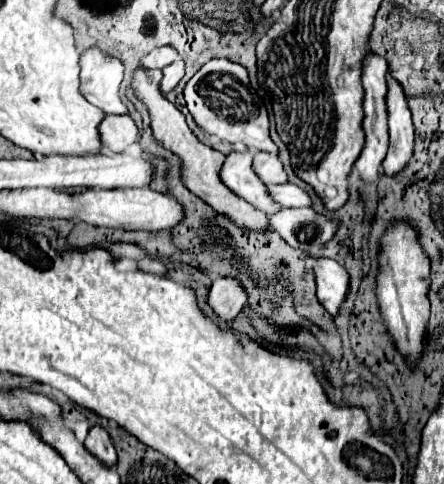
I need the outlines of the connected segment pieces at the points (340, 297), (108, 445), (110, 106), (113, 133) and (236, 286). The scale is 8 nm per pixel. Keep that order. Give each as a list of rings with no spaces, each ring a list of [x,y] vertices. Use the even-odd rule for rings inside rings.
[[[318,258],[314,264],[314,272],[316,272],[316,296],[320,304],[332,316],[338,316],[340,306],[350,288],[350,274],[338,262],[328,258]]]
[[[98,424],[92,426],[90,432],[88,432],[88,436],[86,436],[86,440],[84,440],[84,444],[104,464],[108,464],[108,466],[114,466],[116,464],[116,450],[114,450],[112,438],[110,438],[110,434],[108,434],[106,428],[102,428]]]
[[[96,48],[82,52],[80,56],[82,94],[94,106],[106,110],[106,114],[128,114],[128,106],[120,98],[120,82],[124,78],[124,66],[116,58],[108,58]]]
[[[108,116],[104,118],[104,124],[100,124],[100,136],[108,150],[124,152],[128,146],[140,142],[142,130],[138,130],[130,116]]]
[[[220,276],[210,288],[210,306],[222,320],[232,320],[246,306],[248,292],[238,278]]]

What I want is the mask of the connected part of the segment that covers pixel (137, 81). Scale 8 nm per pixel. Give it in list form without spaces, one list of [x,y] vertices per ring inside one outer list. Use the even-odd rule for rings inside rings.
[[[138,68],[136,76],[134,76],[134,88],[136,88],[136,94],[138,98],[148,106],[150,110],[150,118],[152,118],[152,130],[154,130],[154,136],[156,140],[172,150],[174,154],[178,154],[184,162],[182,166],[182,180],[184,184],[188,186],[188,190],[192,190],[198,198],[202,198],[204,202],[208,202],[218,214],[224,214],[228,216],[238,228],[242,228],[244,232],[270,232],[272,226],[270,226],[270,218],[266,212],[254,208],[250,202],[246,202],[244,198],[236,196],[228,186],[224,186],[224,182],[220,180],[220,170],[222,170],[222,164],[226,160],[226,154],[218,152],[218,150],[212,150],[210,146],[202,144],[194,134],[192,130],[188,128],[186,120],[184,120],[184,114],[174,106],[170,104],[158,90],[158,82],[160,82],[160,70],[152,70],[152,72],[144,72],[142,68]]]

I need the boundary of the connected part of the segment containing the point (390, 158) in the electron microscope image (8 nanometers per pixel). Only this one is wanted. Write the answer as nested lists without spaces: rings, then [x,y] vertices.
[[[388,78],[388,128],[390,128],[390,150],[384,158],[384,174],[398,174],[412,158],[414,152],[414,124],[412,114],[408,110],[408,102],[404,92],[400,92],[400,84]]]

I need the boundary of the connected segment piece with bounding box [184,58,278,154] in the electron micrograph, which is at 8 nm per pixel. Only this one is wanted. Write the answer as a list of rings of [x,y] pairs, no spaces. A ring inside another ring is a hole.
[[[216,58],[216,60],[210,60],[206,62],[190,80],[188,84],[184,86],[184,100],[186,100],[186,106],[194,118],[194,122],[206,130],[206,134],[212,134],[212,136],[218,136],[220,140],[226,140],[230,144],[236,144],[236,142],[242,142],[250,148],[256,148],[256,150],[262,150],[262,152],[272,152],[272,154],[278,154],[278,146],[272,142],[270,138],[270,118],[268,118],[268,110],[264,106],[258,104],[256,112],[250,110],[246,112],[248,108],[248,98],[250,98],[250,80],[248,80],[248,72],[244,66],[232,62],[232,60],[226,60],[226,58]]]

